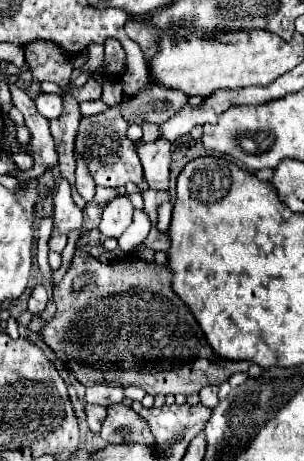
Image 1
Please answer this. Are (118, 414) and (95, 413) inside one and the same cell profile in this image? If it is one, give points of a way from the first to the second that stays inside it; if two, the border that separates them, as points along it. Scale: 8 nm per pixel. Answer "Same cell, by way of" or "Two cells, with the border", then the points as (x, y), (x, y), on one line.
Two cells, with the border (100, 433), (104, 420), (107, 418), (108, 415), (108, 408)

